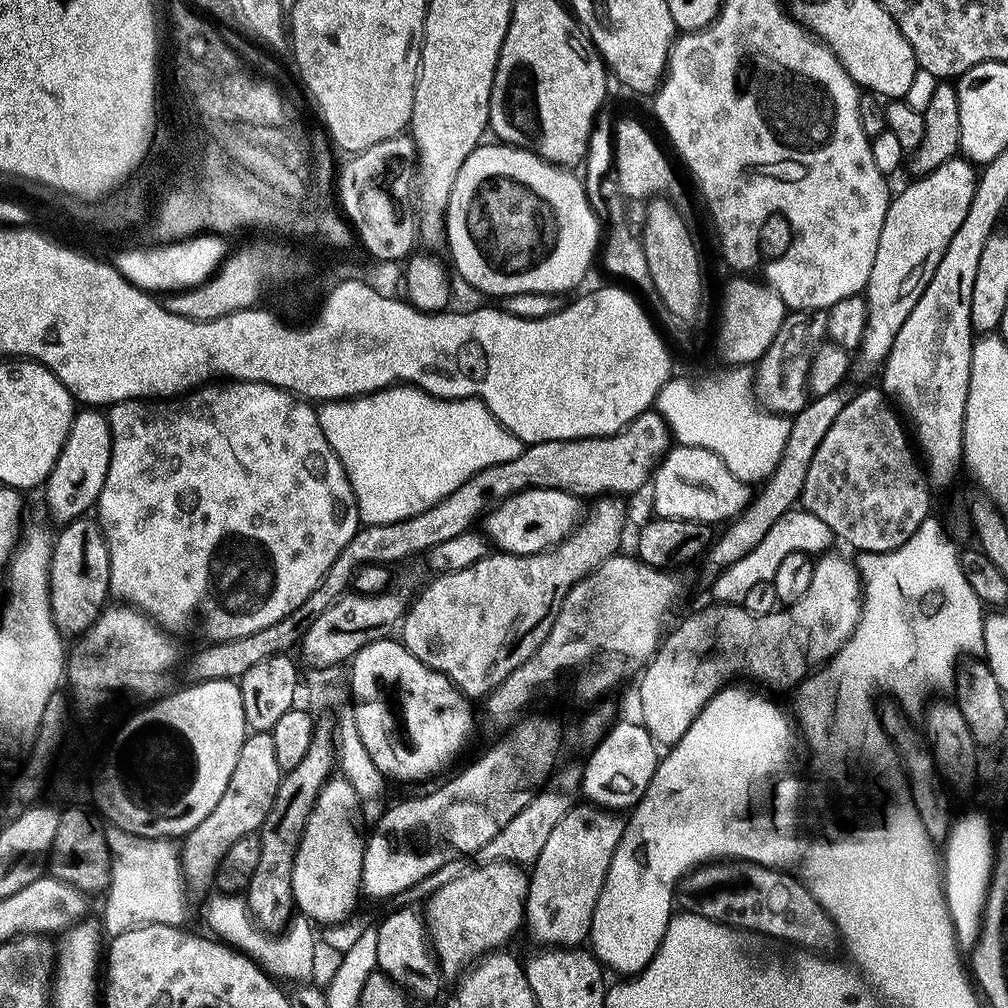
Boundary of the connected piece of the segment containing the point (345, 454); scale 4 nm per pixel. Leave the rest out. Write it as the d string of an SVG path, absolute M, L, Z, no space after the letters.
M389 386L367 396L334 400L319 405L322 434L342 462L365 525L390 524L418 515L444 496L458 490L475 472L518 458L526 445L494 418L481 400L441 400L420 388Z

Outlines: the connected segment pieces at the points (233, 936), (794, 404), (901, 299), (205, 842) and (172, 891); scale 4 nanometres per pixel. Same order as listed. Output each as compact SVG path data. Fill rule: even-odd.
M221 896L212 899L204 910L204 920L210 931L219 941L248 956L259 968L277 981L311 983L313 951L318 934L314 932L315 925L307 915L301 912L293 913L288 927L282 933L269 933L264 938L256 938L258 930L256 922L248 911L248 905L240 896Z
M802 308L792 310L787 313L782 322L782 326L778 330L778 334L774 334L774 342L760 357L756 372L756 391L757 397L763 398L762 404L765 409L772 413L795 414L803 410L805 404L810 400L808 391L808 371L811 368L812 356L817 348L828 334L828 314L822 308Z
M953 158L925 176L913 179L913 184L891 197L868 279L868 325L864 327L856 358L854 356L855 371L856 368L860 372L883 369L894 338L898 338L898 330L902 330L902 322L910 318L910 310L914 310L918 298L922 298L930 278L934 278L934 270L938 270L938 262L942 262L942 254L946 246L950 246L954 230L962 226L966 210L970 210L977 179L977 169L967 159Z
M252 734L245 739L238 766L230 776L225 793L219 798L214 810L200 822L194 830L188 832L183 839L182 850L192 854L193 870L187 873L187 883L192 887L204 889L214 878L214 871L220 867L225 854L236 844L238 838L259 831L265 823L278 794L282 788L284 773L278 766L278 758L274 758L274 742L271 735ZM184 844L184 848L183 848ZM210 870L210 871L208 871Z
M108 826L104 828L104 837L108 843L108 855L112 858L112 874L108 881L108 886L106 889L106 897L108 896L108 901L104 904L104 922L102 921L102 928L109 937L117 936L122 934L126 930L131 928L137 928L143 924L175 924L177 926L183 925L184 920L184 888L186 889L185 881L182 879L182 872L180 876L180 860L176 857L176 850L178 854L178 848L176 848L171 839L168 838L153 838L151 836L135 836L130 834L126 830L117 828L115 826Z

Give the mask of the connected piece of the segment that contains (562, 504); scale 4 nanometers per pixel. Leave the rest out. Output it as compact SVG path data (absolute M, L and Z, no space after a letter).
M525 488L500 500L483 517L485 520L482 528L501 553L533 556L535 552L548 550L559 544L577 527L576 515L580 512L580 504L581 501L572 493L557 488Z

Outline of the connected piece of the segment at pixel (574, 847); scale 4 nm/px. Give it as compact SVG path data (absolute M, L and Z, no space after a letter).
M591 802L583 803L573 806L558 822L542 854L530 868L524 918L526 932L528 928L529 934L544 944L540 946L575 948L589 939L594 906L610 870L614 850L624 833L626 820L623 815Z

